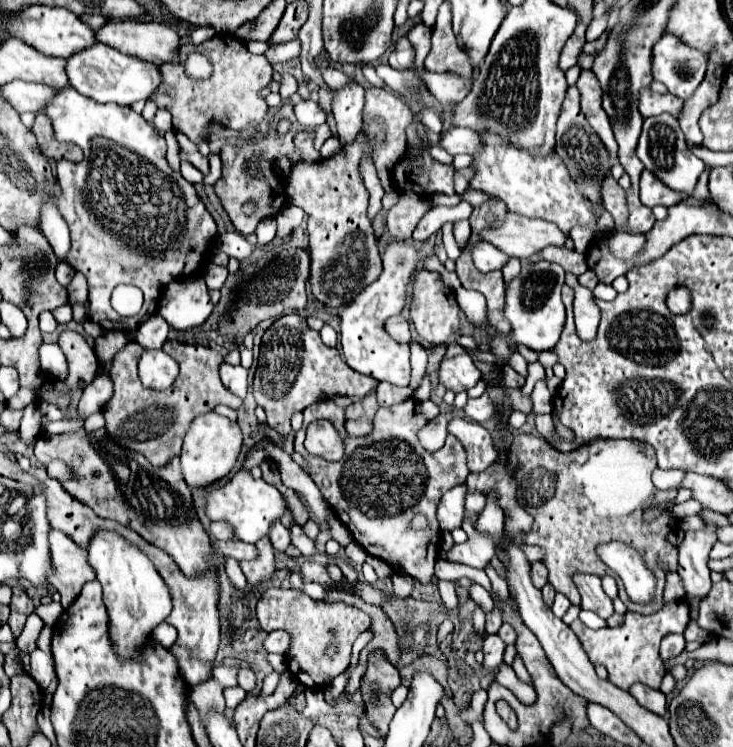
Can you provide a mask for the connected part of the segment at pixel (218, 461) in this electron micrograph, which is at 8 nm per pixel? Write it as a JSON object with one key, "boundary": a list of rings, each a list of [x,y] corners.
{"boundary":[[[205,413],[193,419],[181,449],[181,473],[189,487],[209,487],[211,483],[223,479],[235,465],[243,445],[243,435],[237,423],[221,417],[217,413]]]}

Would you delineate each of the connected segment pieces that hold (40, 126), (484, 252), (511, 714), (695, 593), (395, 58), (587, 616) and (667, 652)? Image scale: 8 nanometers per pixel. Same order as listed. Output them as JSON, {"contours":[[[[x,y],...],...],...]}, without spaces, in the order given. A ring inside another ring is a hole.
{"contours":[[[[39,113],[39,115],[37,115],[35,125],[33,125],[33,133],[37,135],[39,149],[41,149],[49,159],[55,159],[55,161],[61,161],[61,159],[81,161],[81,159],[83,159],[81,147],[77,147],[77,145],[73,145],[73,143],[59,143],[59,141],[55,139],[51,119],[49,119],[45,113]]],[[[481,241],[479,245],[475,245],[471,249],[471,253],[473,253],[473,261],[475,261],[477,269],[485,271],[485,273],[495,271],[495,269],[503,269],[507,265],[507,261],[509,261],[509,257],[501,249],[493,247],[487,241]]],[[[499,703],[497,713],[501,715],[501,719],[503,719],[511,729],[517,729],[517,717],[515,717],[515,711],[513,711],[507,703]]],[[[711,529],[699,533],[685,533],[685,539],[679,547],[679,565],[677,573],[681,577],[683,589],[687,595],[703,599],[711,589],[709,579],[709,551],[717,541]]],[[[407,33],[395,43],[395,49],[393,53],[389,55],[389,65],[393,69],[409,69],[413,65],[413,59],[415,59],[415,49],[413,45],[409,43],[407,39]]],[[[581,611],[579,619],[581,619],[589,629],[603,629],[603,627],[607,626],[606,620],[601,619],[601,617],[593,611]]],[[[671,633],[671,635],[663,637],[663,641],[661,641],[661,659],[663,661],[669,661],[669,659],[677,657],[683,649],[685,649],[683,635],[673,635]]]]}

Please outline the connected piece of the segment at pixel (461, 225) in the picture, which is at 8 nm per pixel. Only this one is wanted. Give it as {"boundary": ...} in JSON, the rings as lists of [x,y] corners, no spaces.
{"boundary":[[[468,219],[456,221],[454,223],[453,233],[460,250],[464,250],[471,236],[471,226]]]}

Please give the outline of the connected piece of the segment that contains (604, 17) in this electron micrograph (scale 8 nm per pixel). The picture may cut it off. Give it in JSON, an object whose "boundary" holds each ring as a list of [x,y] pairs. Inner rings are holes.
{"boundary":[[[605,11],[599,13],[599,15],[595,15],[595,19],[591,21],[591,25],[587,29],[587,41],[595,41],[595,39],[601,37],[601,33],[608,27],[609,17],[610,13]]]}

